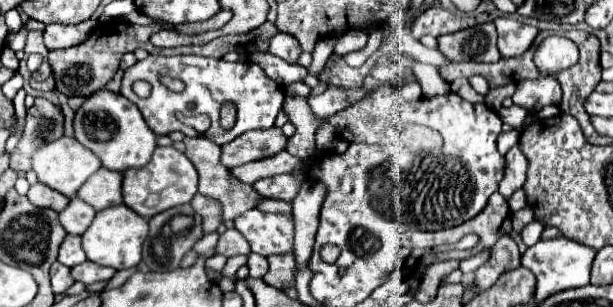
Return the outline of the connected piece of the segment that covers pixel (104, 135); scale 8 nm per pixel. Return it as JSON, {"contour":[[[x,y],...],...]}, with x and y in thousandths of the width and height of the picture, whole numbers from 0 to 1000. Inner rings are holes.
{"contour":[[[162,293],[142,319],[142,332],[122,371],[122,450],[142,489],[148,489],[175,554],[204,560],[210,547],[233,547],[256,482],[253,430],[237,404],[227,352],[207,332],[197,306]]]}

